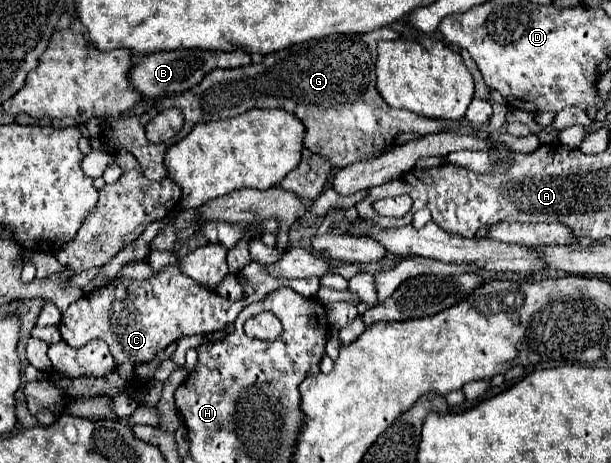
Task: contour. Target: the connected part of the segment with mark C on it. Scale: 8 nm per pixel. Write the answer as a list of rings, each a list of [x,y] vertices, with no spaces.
[[[260,263],[246,265],[238,273],[238,279],[244,287],[244,299],[228,301],[216,291],[206,291],[206,287],[194,283],[194,279],[178,271],[176,265],[168,265],[148,281],[124,281],[86,293],[62,313],[58,329],[70,347],[82,347],[92,339],[102,339],[110,347],[116,363],[146,363],[172,341],[186,335],[204,335],[226,329],[226,325],[234,323],[246,305],[262,301],[270,291],[292,287],[304,297],[314,297],[320,289],[318,279],[276,279],[264,273]]]

